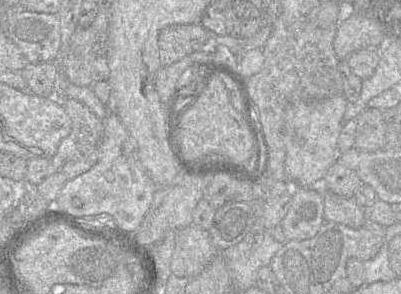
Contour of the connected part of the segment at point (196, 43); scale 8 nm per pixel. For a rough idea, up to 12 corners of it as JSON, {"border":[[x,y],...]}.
{"border":[[200,21],[168,26],[159,34],[161,65],[211,47]]}

